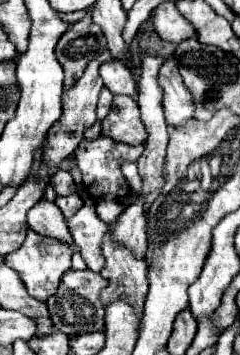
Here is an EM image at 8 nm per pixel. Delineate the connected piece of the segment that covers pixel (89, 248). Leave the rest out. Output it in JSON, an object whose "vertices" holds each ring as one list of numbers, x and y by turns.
{"vertices":[[85,202,83,208,67,220,69,230,73,234,75,244,79,246,79,252,87,264,89,270,93,272,101,272,105,266,105,258,101,254,101,244,105,234,109,232,109,224,105,224,97,212,95,212,95,204]]}

